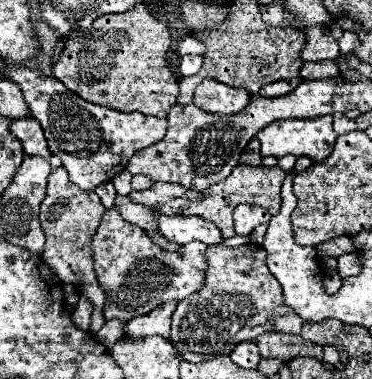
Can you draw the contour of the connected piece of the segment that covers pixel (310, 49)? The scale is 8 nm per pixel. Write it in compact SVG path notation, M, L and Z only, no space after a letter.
M311 26L305 30L307 46L305 52L301 52L303 60L325 60L325 58L337 58L339 44L329 32L329 26Z

